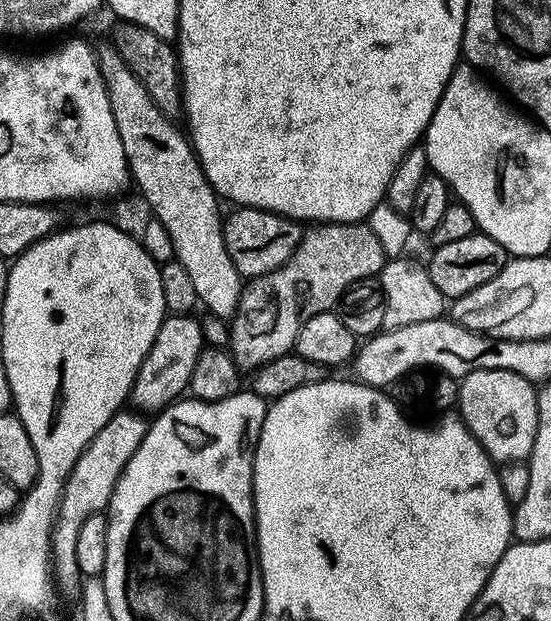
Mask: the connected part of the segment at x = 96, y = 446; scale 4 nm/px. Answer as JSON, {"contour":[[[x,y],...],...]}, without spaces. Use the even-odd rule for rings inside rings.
{"contour":[[[134,409],[120,410],[110,418],[108,425],[104,425],[104,429],[100,429],[100,433],[96,433],[96,437],[92,437],[84,453],[80,453],[64,487],[50,542],[52,570],[61,590],[63,587],[66,591],[77,592],[81,588],[84,576],[76,563],[76,541],[79,539],[80,529],[83,528],[84,521],[88,521],[88,517],[101,515],[109,508],[110,498],[120,481],[122,471],[128,461],[132,461],[136,449],[140,449],[140,441],[144,441],[147,426],[145,414]]]}

